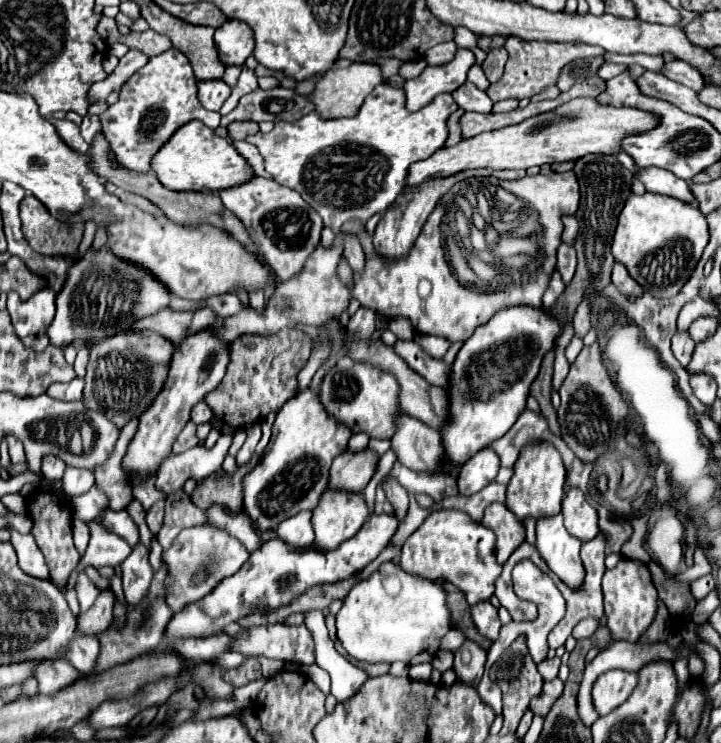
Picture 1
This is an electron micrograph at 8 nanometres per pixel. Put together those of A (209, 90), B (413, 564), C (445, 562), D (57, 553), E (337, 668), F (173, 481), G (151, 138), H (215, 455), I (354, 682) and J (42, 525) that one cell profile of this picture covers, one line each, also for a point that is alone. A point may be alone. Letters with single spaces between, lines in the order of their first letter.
A
B C
D J
E I
F H
G

